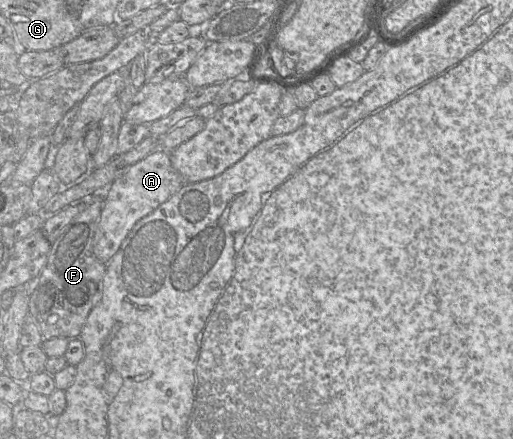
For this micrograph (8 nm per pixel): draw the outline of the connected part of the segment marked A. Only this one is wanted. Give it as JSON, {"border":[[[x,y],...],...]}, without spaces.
{"border":[[[155,149],[102,192],[103,208],[93,238],[93,252],[100,262],[108,264],[134,225],[184,187],[185,180],[172,166],[170,152]]]}

